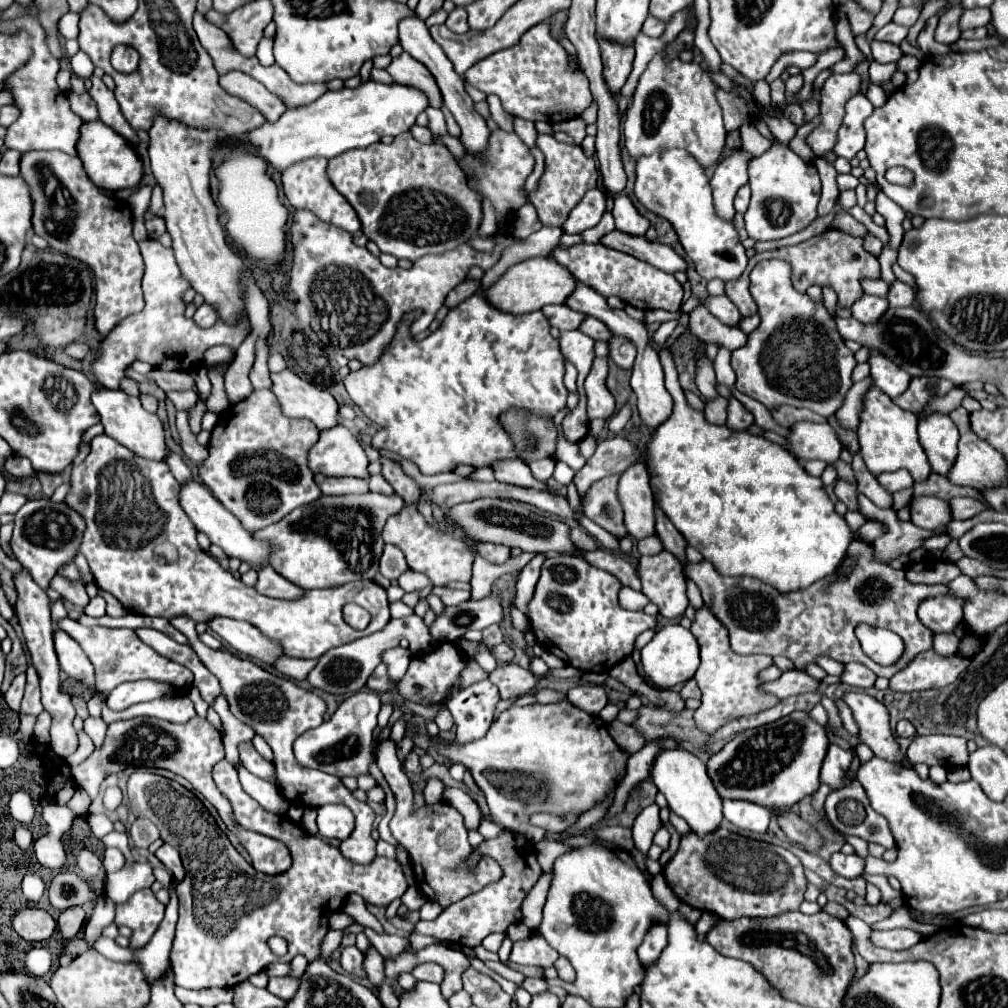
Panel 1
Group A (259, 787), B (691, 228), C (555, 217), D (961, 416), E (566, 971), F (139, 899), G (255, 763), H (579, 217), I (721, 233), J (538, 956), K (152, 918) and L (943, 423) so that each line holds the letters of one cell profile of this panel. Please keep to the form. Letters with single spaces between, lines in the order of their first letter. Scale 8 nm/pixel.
A
B I
C
D
E
F K
G
H
J
L

